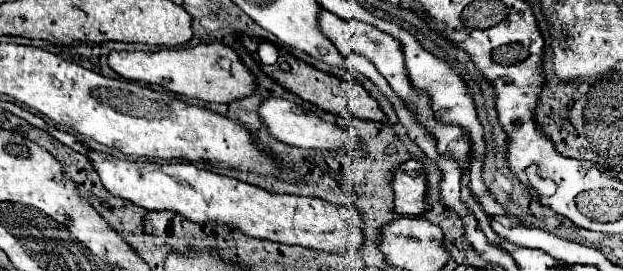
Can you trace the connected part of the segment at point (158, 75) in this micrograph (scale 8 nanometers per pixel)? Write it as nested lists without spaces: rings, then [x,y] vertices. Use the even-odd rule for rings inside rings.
[[[221,43],[197,45],[191,49],[159,49],[159,51],[111,51],[107,55],[109,67],[125,77],[147,85],[159,85],[171,93],[193,97],[201,101],[229,103],[251,95],[255,91],[255,79],[247,67],[239,61],[237,53]]]

